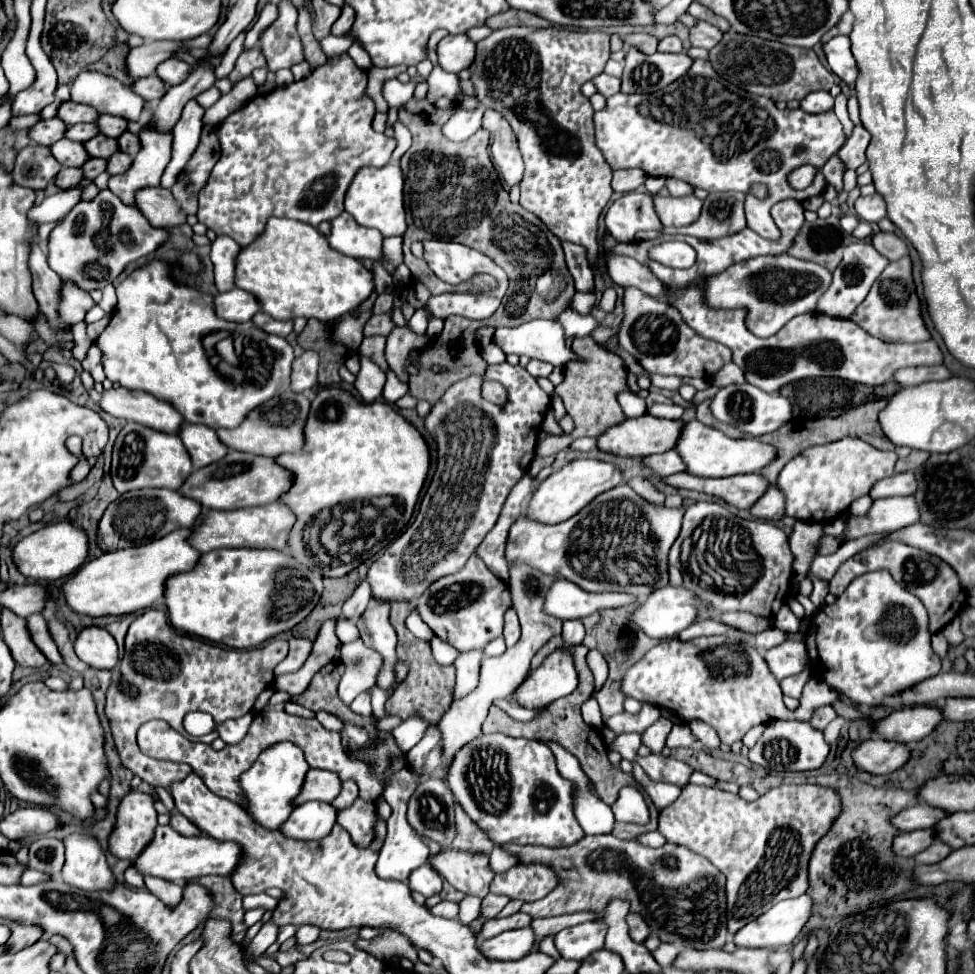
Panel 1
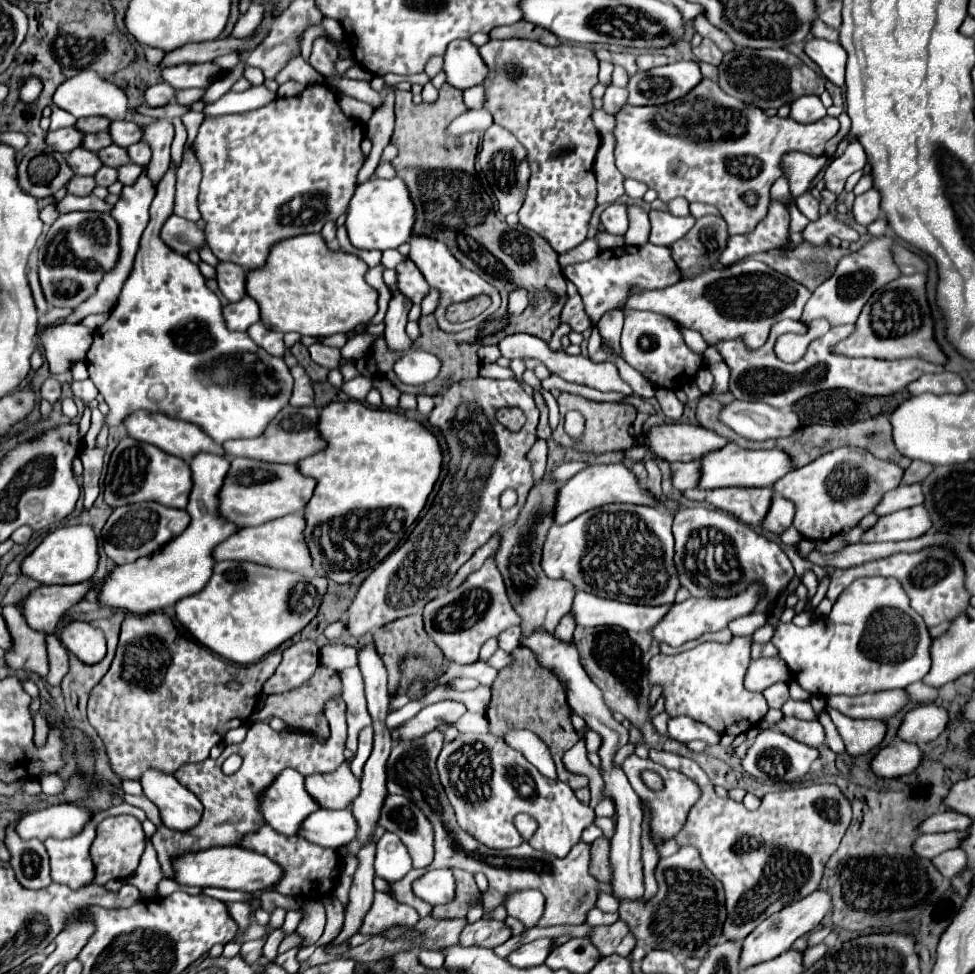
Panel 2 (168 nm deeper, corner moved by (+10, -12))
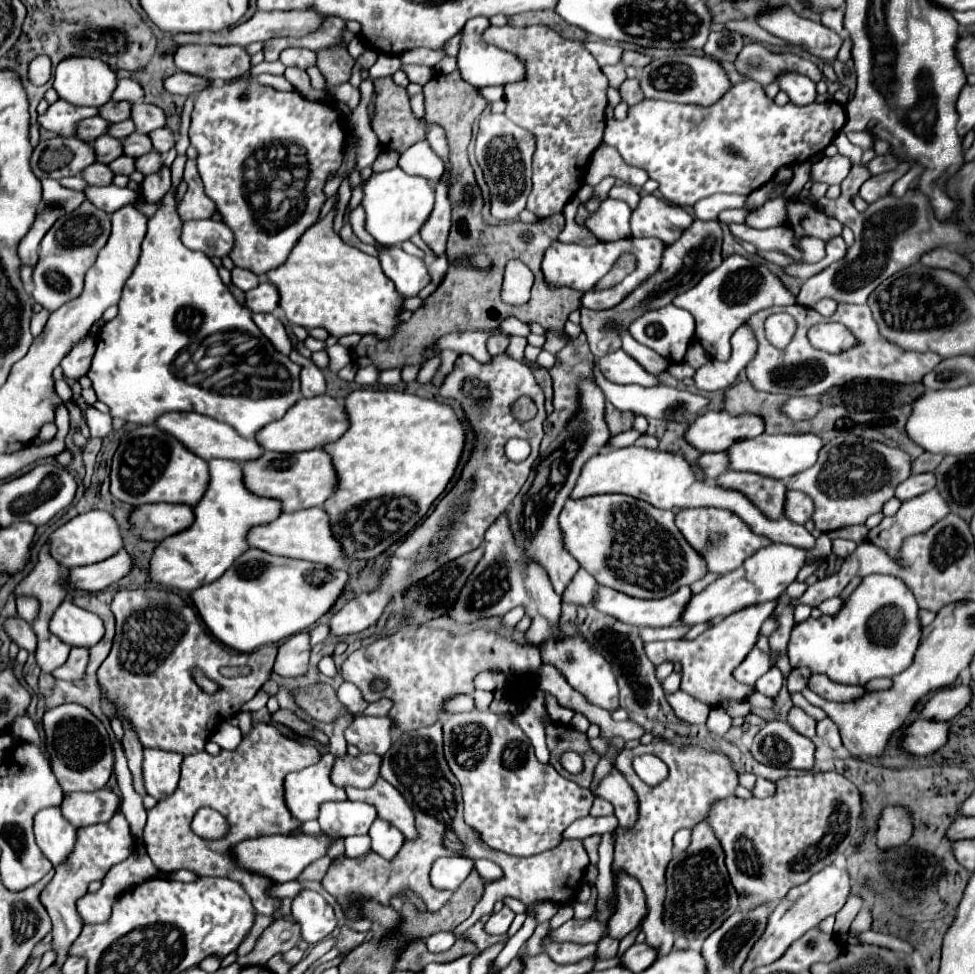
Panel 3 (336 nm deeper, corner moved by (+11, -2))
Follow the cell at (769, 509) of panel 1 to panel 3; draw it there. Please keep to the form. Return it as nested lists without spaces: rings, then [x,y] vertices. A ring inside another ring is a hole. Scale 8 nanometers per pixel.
[[[789,491],[787,493],[787,511],[785,511],[785,517],[799,523],[799,525],[805,525],[811,515],[813,515],[813,501],[809,495],[801,493],[801,491]]]

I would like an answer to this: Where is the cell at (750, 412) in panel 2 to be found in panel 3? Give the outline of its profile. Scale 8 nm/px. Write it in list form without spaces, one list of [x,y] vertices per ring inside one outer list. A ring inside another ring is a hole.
[[[791,397],[785,405],[783,405],[783,413],[793,419],[793,421],[801,421],[801,419],[813,419],[821,409],[819,399],[815,397]]]

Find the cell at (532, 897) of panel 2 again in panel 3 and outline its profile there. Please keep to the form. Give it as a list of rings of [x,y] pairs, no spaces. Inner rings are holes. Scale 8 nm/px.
[[[551,901],[541,903],[541,905],[535,909],[535,911],[537,911],[537,921],[541,923],[541,921],[551,919],[551,917],[557,913],[557,909],[559,909],[559,905],[557,905],[557,903],[551,903]]]

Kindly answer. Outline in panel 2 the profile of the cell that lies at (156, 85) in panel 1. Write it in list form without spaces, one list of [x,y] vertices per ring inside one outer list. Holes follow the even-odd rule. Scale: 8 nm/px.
[[[158,83],[144,91],[144,99],[146,99],[146,105],[160,107],[160,105],[166,105],[170,99],[174,99],[174,93],[176,91],[172,91],[172,87],[168,87],[166,83]]]

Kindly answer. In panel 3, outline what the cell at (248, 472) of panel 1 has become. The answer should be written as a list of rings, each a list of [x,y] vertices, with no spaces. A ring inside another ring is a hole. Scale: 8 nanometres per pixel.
[[[321,447],[303,453],[291,453],[291,455],[267,451],[263,457],[255,461],[247,461],[243,465],[243,473],[249,491],[261,497],[283,501],[287,513],[309,509],[309,507],[321,507],[335,493],[337,487],[337,471],[331,463],[331,457]]]

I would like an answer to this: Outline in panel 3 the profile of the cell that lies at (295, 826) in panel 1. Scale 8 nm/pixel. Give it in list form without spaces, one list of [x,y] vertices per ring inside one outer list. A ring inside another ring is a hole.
[[[329,801],[321,805],[319,825],[321,825],[321,831],[331,833],[333,837],[367,835],[375,817],[377,817],[377,811],[369,803]]]

